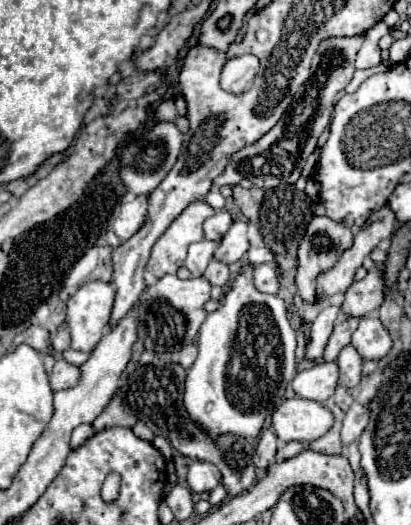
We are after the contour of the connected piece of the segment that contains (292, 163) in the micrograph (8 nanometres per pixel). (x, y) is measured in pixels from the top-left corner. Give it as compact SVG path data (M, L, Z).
M364 36L330 38L330 40L326 40L326 42L322 44L324 50L322 50L320 58L322 58L324 54L330 54L330 60L328 60L326 64L320 60L320 66L312 72L310 80L302 86L302 92L298 92L298 96L294 96L290 108L284 112L284 116L278 120L278 124L276 124L268 134L264 134L258 142L254 142L254 144L238 150L238 152L234 152L234 154L228 158L228 164L226 164L224 172L222 172L218 178L214 178L212 184L214 184L216 188L222 188L224 184L234 186L234 184L238 184L238 182L244 180L244 178L250 180L252 184L256 184L258 188L276 188L276 186L280 186L280 184L294 184L294 182L300 178L300 172L302 172L302 168L304 168L304 164L306 164L306 158L316 150L316 140L318 140L318 136L320 136L320 134L324 132L324 128L330 124L336 94L338 94L340 90L344 90L344 88L348 86L348 82L352 80L352 76L354 76L354 60L356 60L358 48L362 46L362 40L364 40Z

